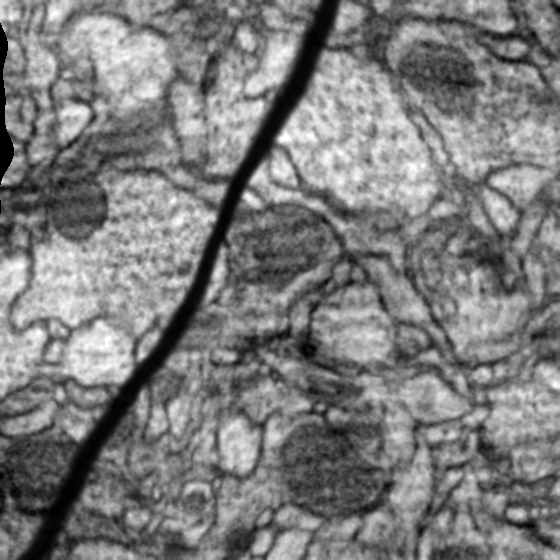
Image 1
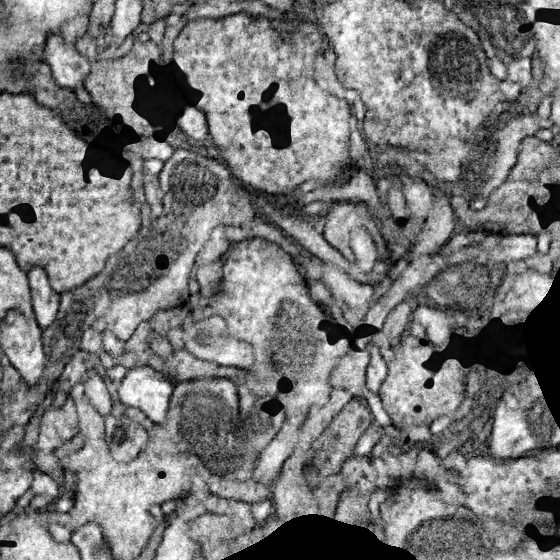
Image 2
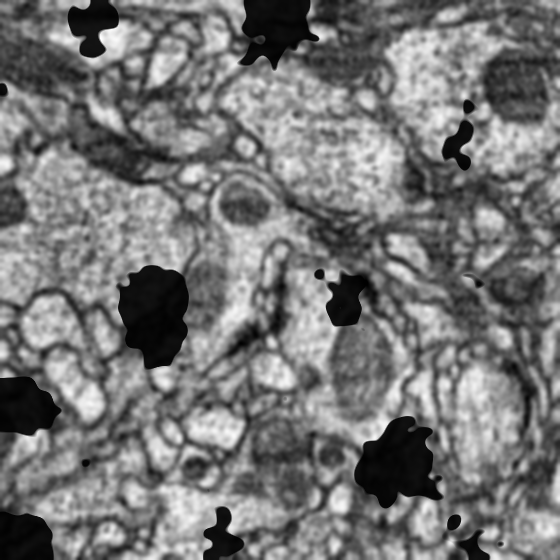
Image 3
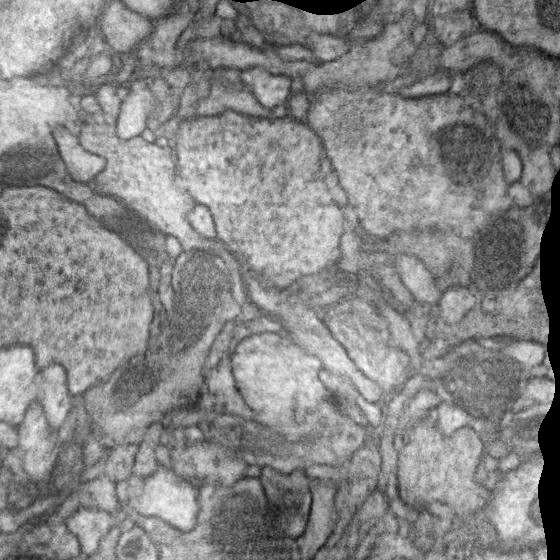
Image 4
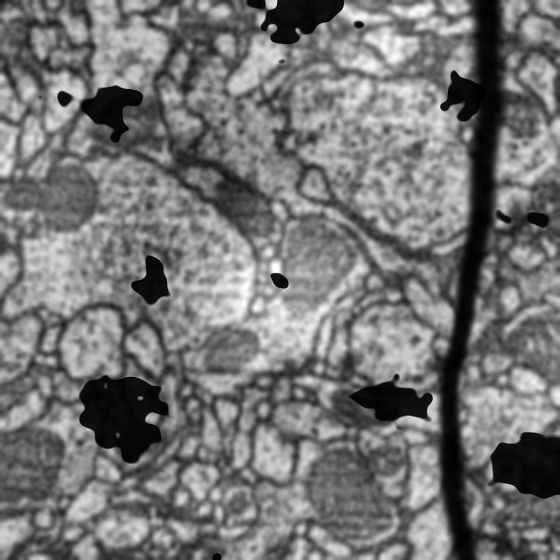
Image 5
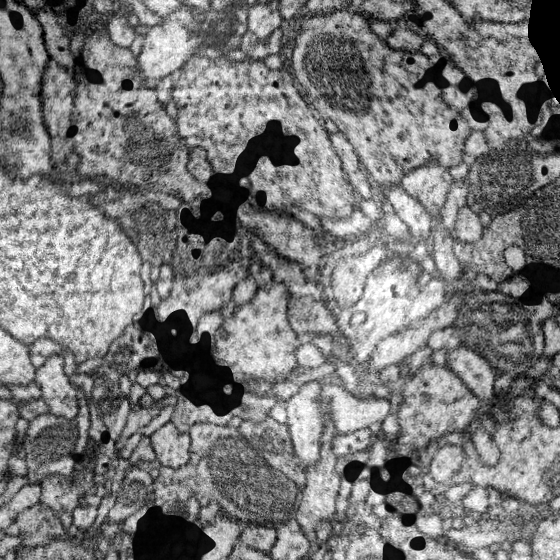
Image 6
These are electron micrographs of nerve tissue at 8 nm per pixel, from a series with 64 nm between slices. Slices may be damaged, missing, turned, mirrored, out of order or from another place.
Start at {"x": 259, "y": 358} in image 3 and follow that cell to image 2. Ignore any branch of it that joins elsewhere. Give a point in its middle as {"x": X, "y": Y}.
{"x": 208, "y": 339}

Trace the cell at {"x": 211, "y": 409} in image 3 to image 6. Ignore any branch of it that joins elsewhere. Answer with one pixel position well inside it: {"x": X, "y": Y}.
{"x": 172, "y": 446}

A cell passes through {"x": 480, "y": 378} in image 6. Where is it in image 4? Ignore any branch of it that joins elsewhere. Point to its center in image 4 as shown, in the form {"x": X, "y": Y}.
{"x": 450, "y": 418}

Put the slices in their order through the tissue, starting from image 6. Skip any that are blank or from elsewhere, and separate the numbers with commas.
6, 1, 5, 4, 2, 3

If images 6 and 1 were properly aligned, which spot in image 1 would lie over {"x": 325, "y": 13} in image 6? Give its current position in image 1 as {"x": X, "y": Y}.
{"x": 430, "y": 19}

